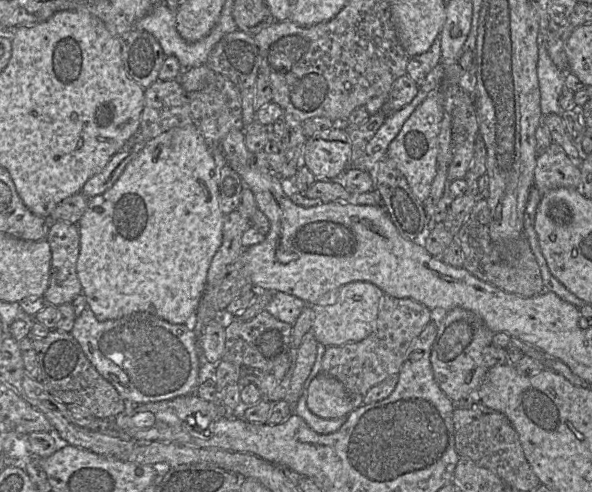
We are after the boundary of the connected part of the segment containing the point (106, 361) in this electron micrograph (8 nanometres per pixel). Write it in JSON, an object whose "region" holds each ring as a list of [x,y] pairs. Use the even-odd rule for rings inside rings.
{"region":[[[87,306],[76,317],[71,335],[81,346],[96,370],[109,381],[129,405],[171,400],[195,393],[199,384],[201,353],[199,338],[189,324],[170,324],[147,312],[137,312],[116,320],[100,322]]]}

